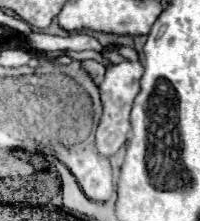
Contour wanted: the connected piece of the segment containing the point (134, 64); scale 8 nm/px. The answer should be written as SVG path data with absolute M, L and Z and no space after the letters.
M123 46L118 51L122 53L124 61L118 63L118 65L108 67L106 77L104 77L102 85L98 87L104 109L102 109L98 129L96 129L96 149L104 157L112 157L126 143L126 135L130 131L130 111L132 111L132 105L134 105L134 99L140 93L140 77L144 73L140 55L138 55L138 51L134 47Z

